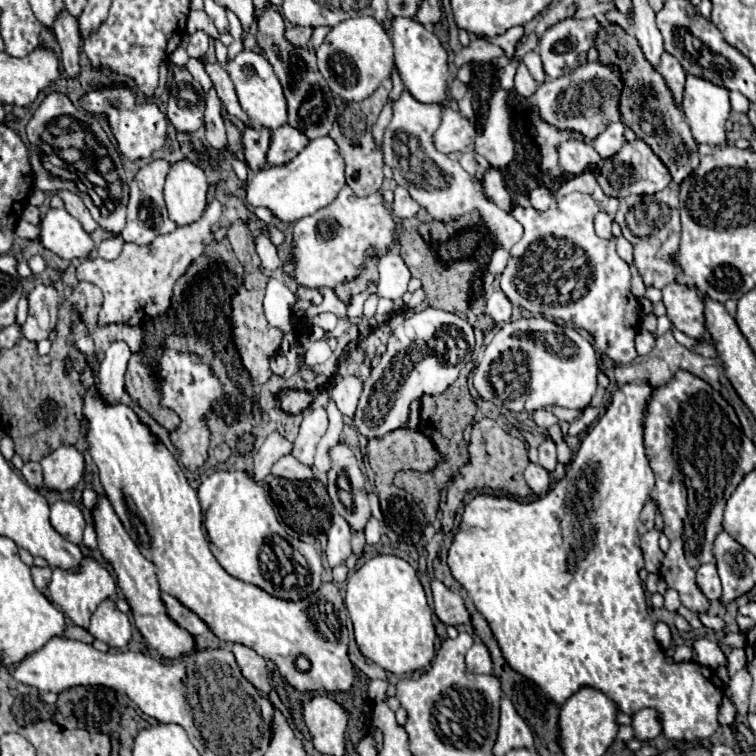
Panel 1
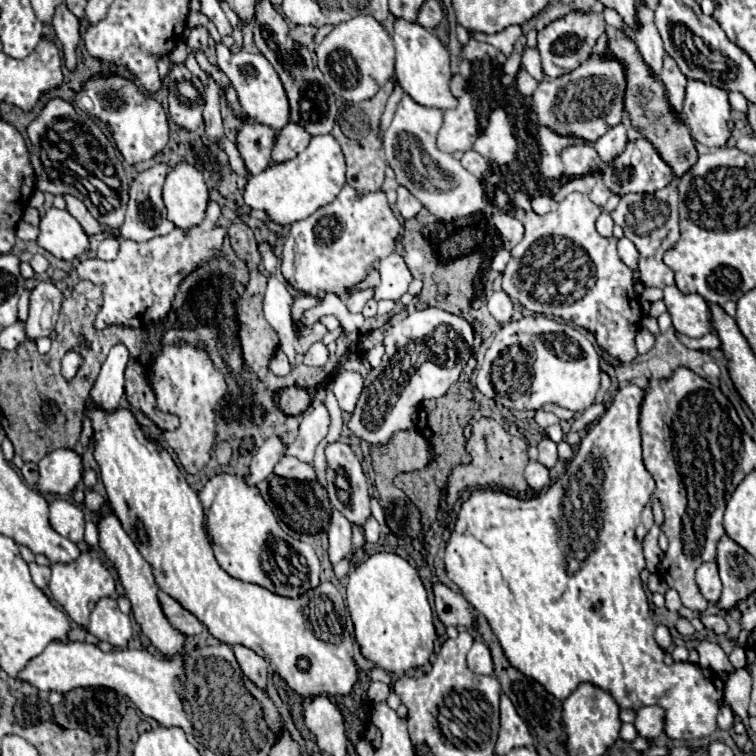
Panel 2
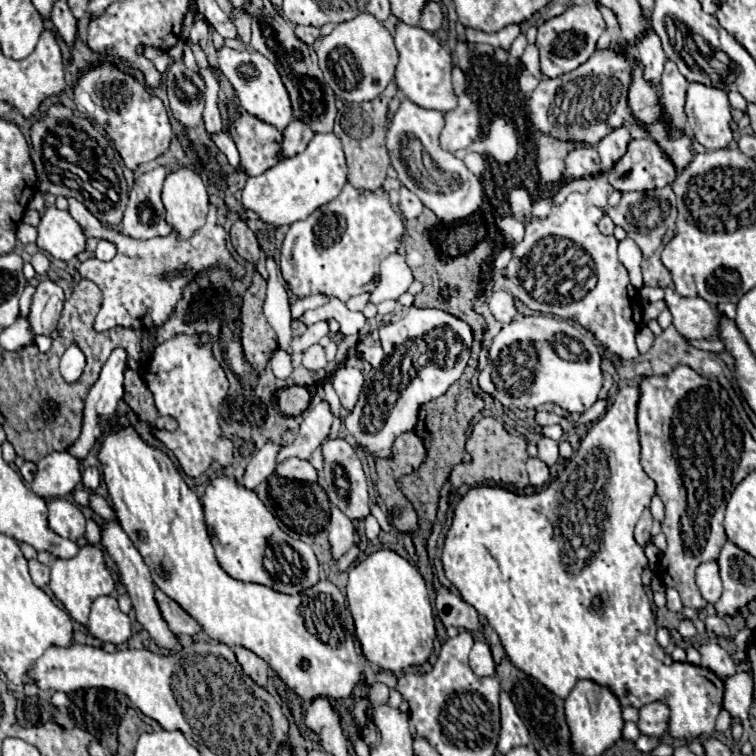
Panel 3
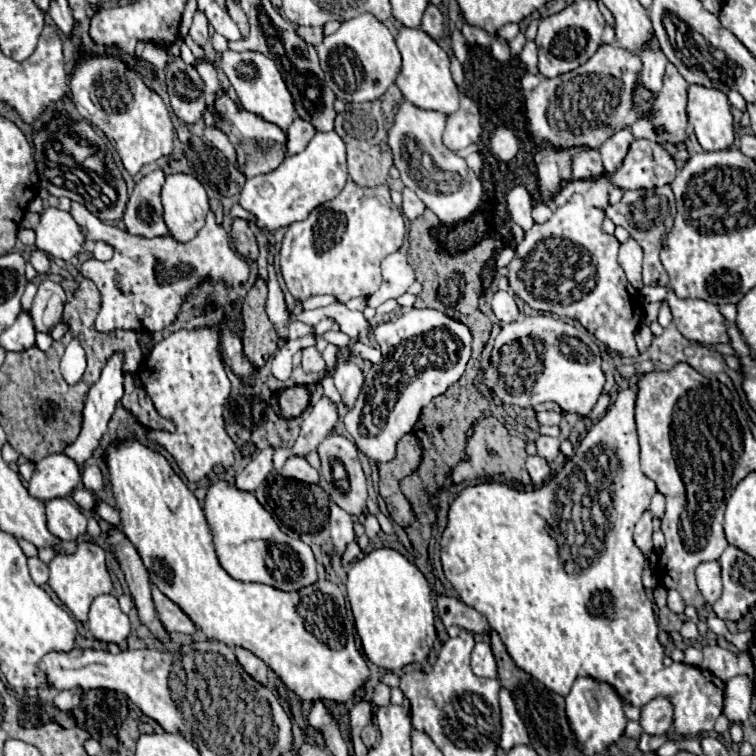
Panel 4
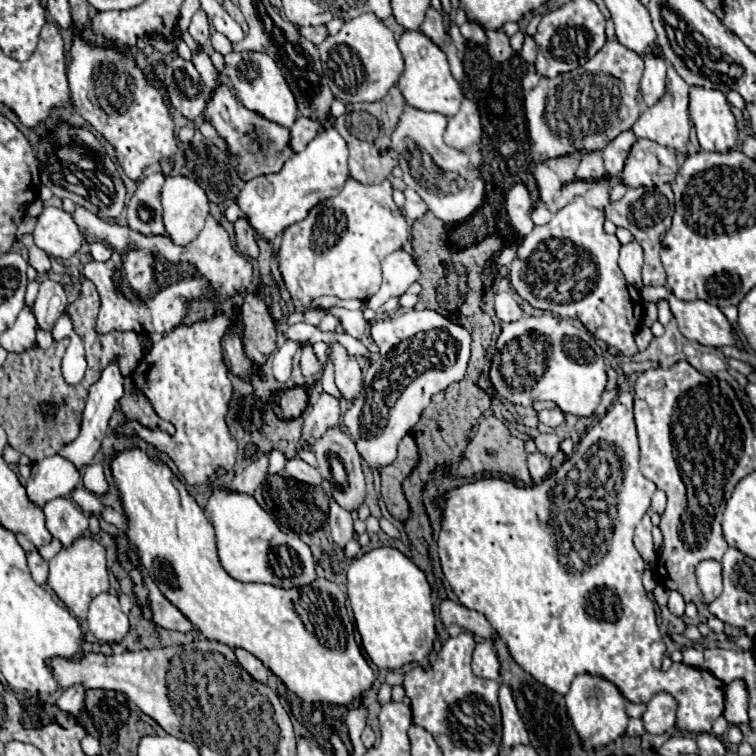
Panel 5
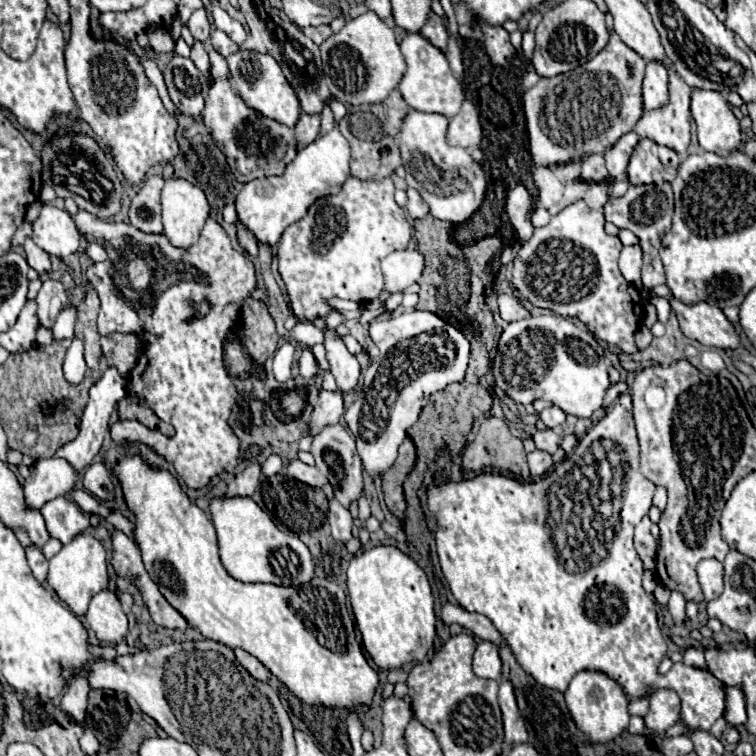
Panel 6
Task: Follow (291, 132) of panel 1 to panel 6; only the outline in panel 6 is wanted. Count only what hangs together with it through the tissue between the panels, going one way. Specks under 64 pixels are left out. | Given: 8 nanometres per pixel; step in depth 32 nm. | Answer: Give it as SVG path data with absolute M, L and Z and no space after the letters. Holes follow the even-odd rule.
M304 114L300 116L300 120L294 126L298 150L306 148L318 136L318 126L320 126L320 116L304 116Z

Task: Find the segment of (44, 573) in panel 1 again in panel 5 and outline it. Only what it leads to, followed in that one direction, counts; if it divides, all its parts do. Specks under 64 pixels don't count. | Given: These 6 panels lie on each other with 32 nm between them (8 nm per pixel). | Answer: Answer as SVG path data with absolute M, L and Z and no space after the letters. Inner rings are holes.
M38 552L28 554L28 566L30 566L34 582L40 584L40 586L46 584L46 580L48 580L48 562L44 562Z

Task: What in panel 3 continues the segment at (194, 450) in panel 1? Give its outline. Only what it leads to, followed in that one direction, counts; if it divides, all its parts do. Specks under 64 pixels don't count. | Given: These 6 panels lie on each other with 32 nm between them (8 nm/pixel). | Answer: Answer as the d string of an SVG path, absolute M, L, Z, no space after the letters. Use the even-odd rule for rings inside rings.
M174 336L172 340L158 344L152 360L142 370L142 376L154 394L160 414L174 416L178 430L172 432L170 450L176 454L182 470L196 478L206 472L212 460L220 460L226 454L226 464L232 460L232 442L222 438L218 426L218 406L228 394L228 380L216 358L212 356L208 336Z

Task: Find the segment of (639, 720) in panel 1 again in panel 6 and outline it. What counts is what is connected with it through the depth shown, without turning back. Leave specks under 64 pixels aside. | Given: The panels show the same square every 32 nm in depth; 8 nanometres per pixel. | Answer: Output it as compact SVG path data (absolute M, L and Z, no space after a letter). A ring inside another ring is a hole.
M660 690L652 694L644 722L646 728L652 730L654 734L664 734L670 726L678 722L678 714L680 714L680 698L676 696L676 692Z

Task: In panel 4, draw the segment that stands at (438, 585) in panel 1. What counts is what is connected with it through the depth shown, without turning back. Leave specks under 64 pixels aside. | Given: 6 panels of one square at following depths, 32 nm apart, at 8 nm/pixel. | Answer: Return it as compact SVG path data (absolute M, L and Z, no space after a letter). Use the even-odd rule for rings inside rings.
M442 594L436 600L436 608L438 608L438 616L446 628L454 624L454 626L460 626L474 634L486 634L490 628L486 618L482 614L478 614L474 608L466 606L460 598Z

